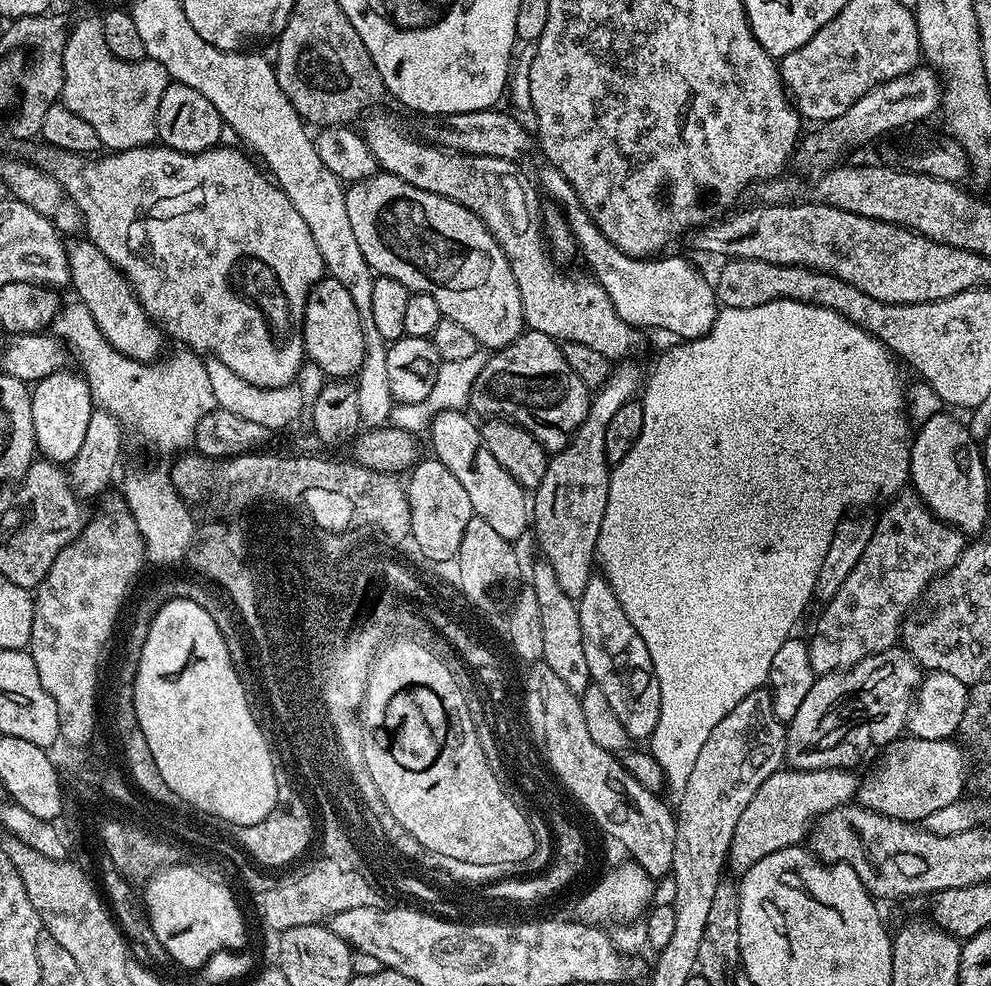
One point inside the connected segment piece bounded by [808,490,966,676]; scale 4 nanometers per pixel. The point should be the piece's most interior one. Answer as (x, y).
(910, 547)

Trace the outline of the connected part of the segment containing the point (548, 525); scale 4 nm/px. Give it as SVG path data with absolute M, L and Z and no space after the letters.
M632 362L617 363L608 376L608 381L601 388L595 389L594 395L588 401L588 413L582 426L570 438L566 447L549 459L546 474L530 500L530 524L534 532L536 528L536 540L544 551L541 552L543 559L551 564L553 574L558 580L562 580L562 590L566 590L566 594L574 601L579 601L586 590L586 582L590 582L594 575L592 564L594 568L594 561L597 559L596 543L598 534L602 530L602 514L606 514L610 475L610 465L606 458L606 425L609 424L610 418L614 418L615 412L622 410L626 402L637 399L642 388L639 366L628 363Z

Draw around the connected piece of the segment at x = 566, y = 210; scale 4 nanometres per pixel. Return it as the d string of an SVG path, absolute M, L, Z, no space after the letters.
M544 166L540 172L543 195L552 196L553 205L564 213L572 237L576 239L578 256L588 263L587 271L600 283L602 290L610 294L618 318L622 318L633 328L661 328L681 341L702 338L714 326L718 301L713 281L708 280L688 260L680 256L664 254L659 258L635 258L627 256L618 246L614 246L586 214L574 186L556 168Z

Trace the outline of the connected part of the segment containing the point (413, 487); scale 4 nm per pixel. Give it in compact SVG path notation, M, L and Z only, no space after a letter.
M424 458L407 473L406 491L406 524L412 527L412 540L420 547L421 557L444 564L455 561L460 555L462 534L466 534L466 522L474 515L462 482L440 460Z

